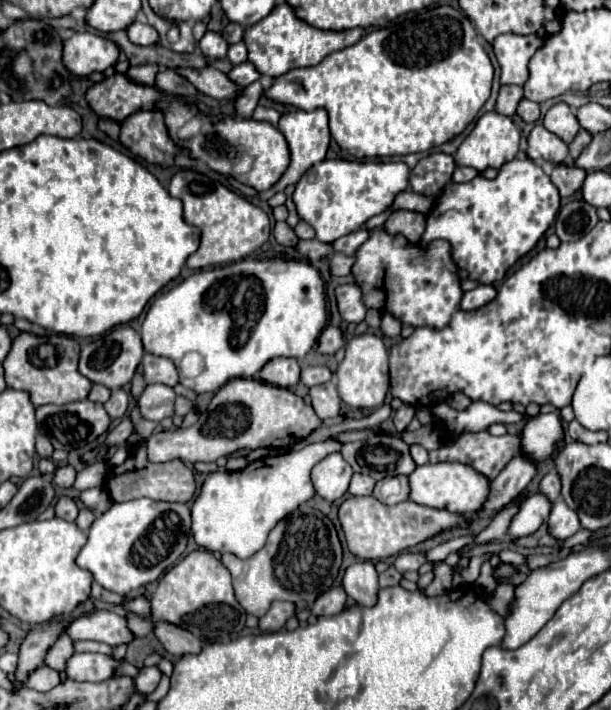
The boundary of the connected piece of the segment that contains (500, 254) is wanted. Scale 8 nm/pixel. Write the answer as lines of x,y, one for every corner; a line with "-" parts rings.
514,159
498,171
496,179
484,179
482,175
476,175
468,183
446,185
436,207
428,213
428,223
422,235
422,243
426,245
434,239
450,241
456,265
460,269
466,269
470,273
470,279
476,279
482,285
492,285
496,281
502,281
508,267
514,265
530,249
534,249
538,239
552,225
558,209
560,209
558,189
550,181
550,177
542,171
542,167
530,159

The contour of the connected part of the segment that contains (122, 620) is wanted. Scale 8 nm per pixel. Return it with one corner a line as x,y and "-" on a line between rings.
94,611
90,617
78,617
66,633
74,641
102,641
110,647
118,647
122,643
130,643
134,639
134,633
128,629
126,617
116,615
112,611

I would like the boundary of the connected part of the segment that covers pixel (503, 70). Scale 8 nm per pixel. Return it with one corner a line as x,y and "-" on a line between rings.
498,35
492,41
494,55
500,65
500,83
502,85
524,85
528,73
526,65
530,57
536,53
538,45
542,45
542,37
526,35

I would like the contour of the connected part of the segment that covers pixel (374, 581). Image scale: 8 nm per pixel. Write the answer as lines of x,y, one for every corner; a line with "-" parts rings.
358,561
358,563
350,565
344,573
346,573
342,579
342,587
346,585
344,591
358,605
364,605
364,607
374,605
376,593
378,593
378,573
376,573
374,565
370,561

